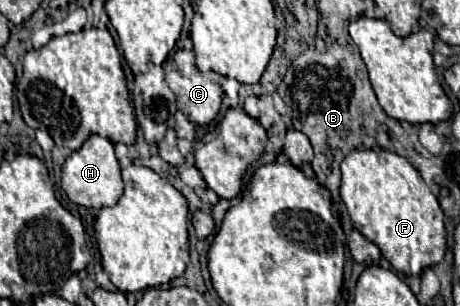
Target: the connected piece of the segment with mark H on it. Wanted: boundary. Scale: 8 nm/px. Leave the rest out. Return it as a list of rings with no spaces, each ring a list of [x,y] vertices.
[[[90,136],[80,150],[72,152],[62,166],[62,190],[66,196],[86,208],[104,208],[114,206],[122,196],[122,178],[120,164],[114,156],[114,144],[102,136]]]

